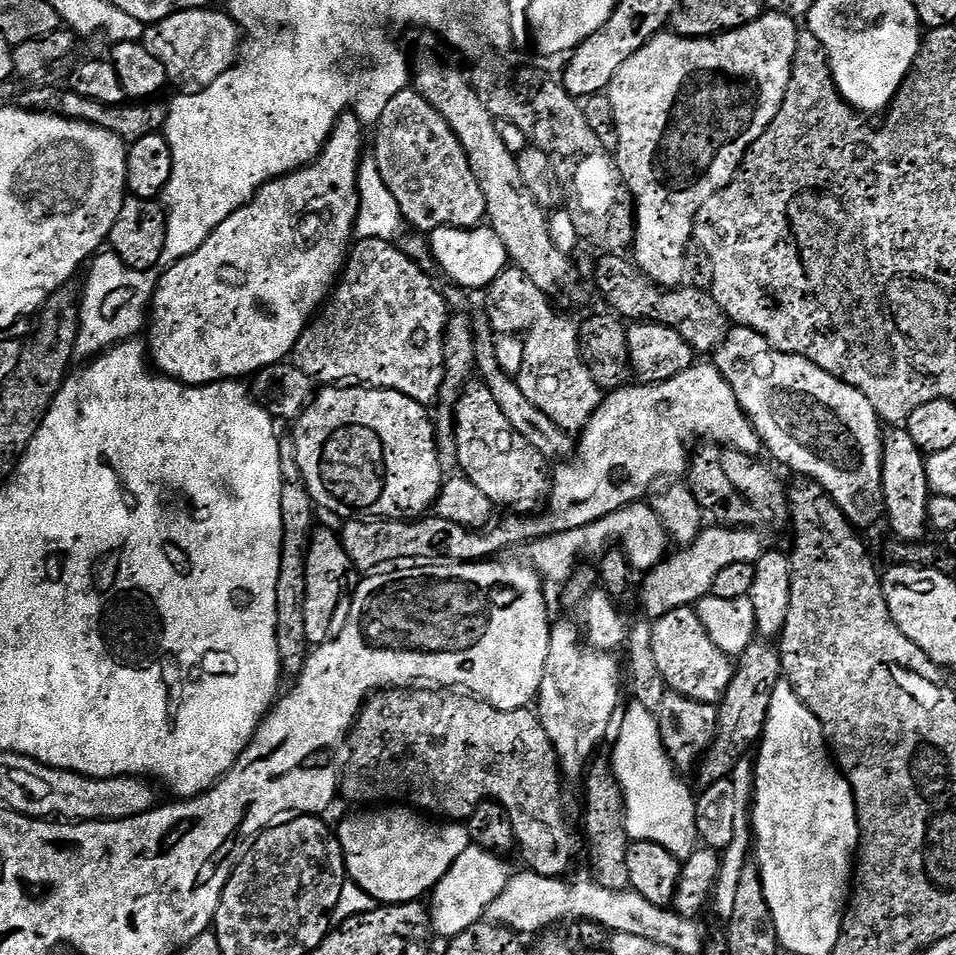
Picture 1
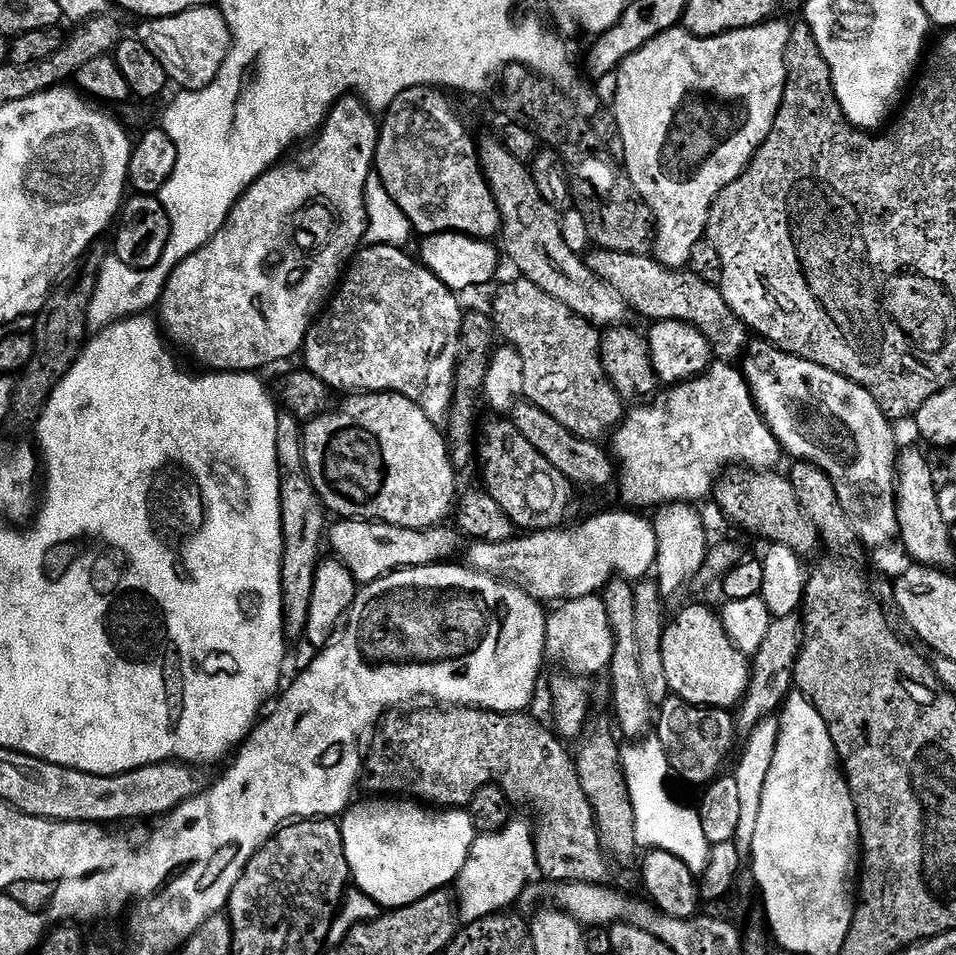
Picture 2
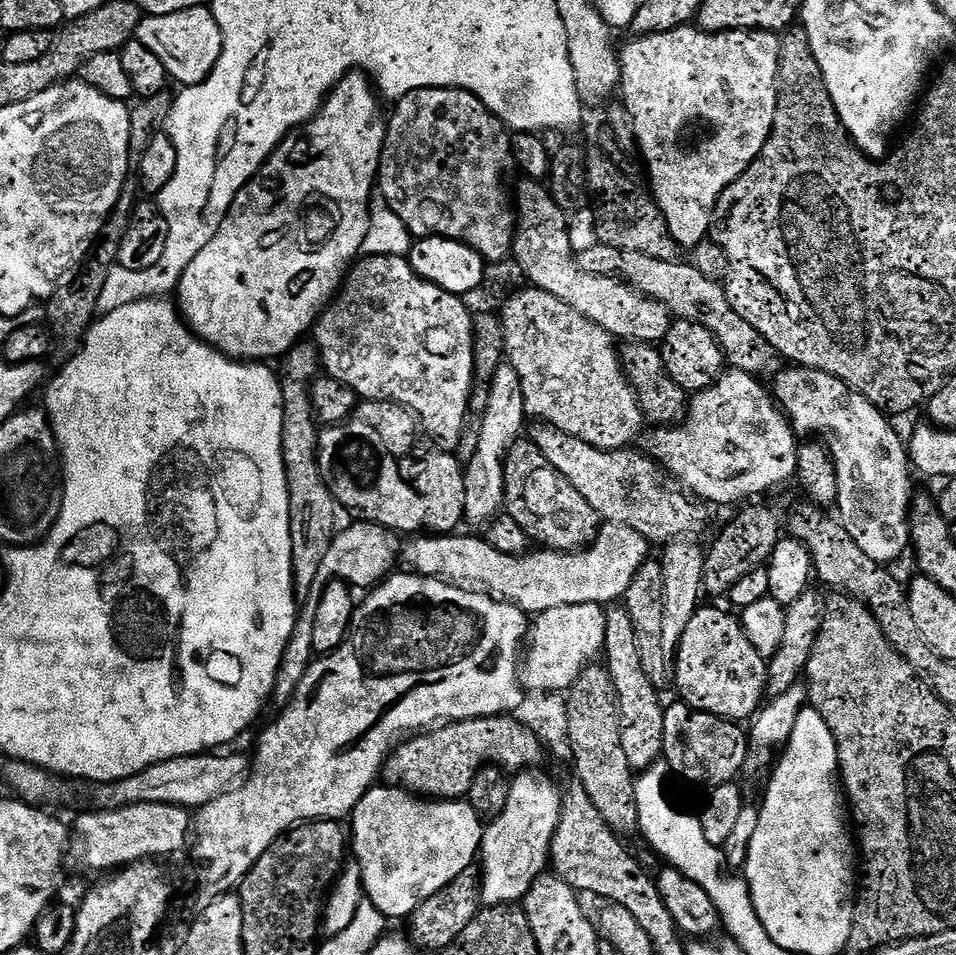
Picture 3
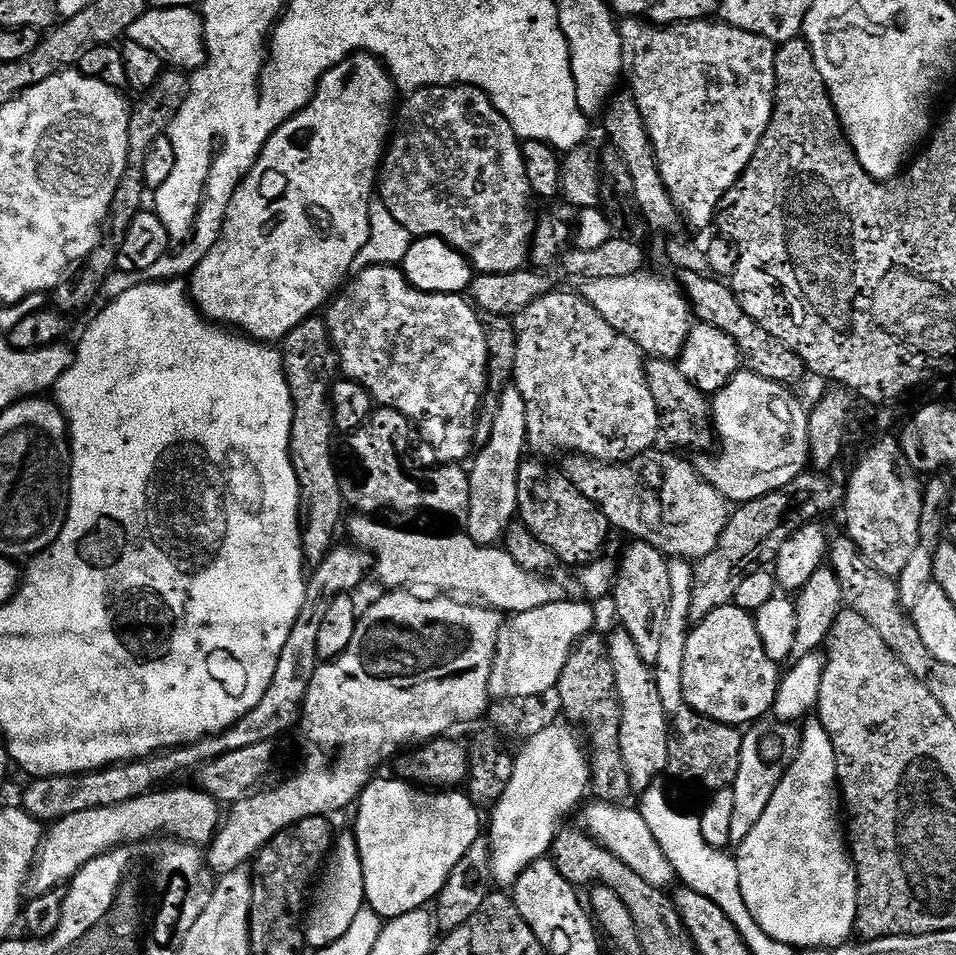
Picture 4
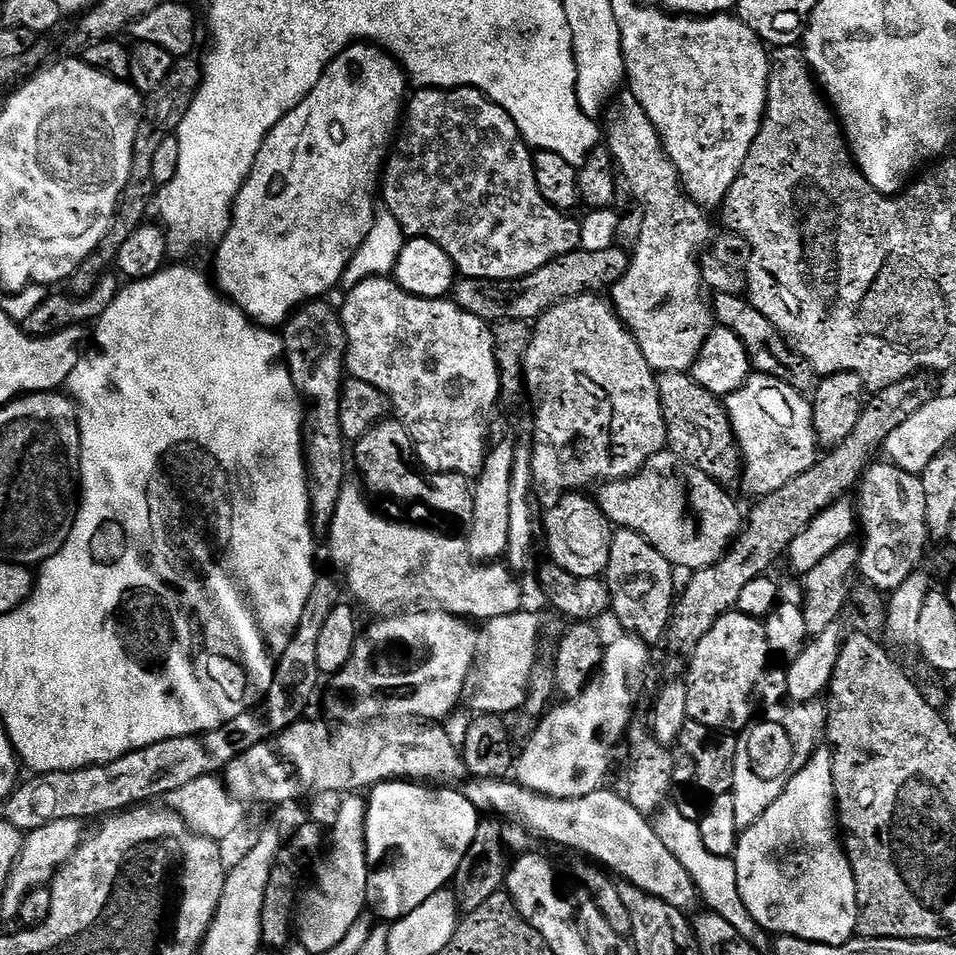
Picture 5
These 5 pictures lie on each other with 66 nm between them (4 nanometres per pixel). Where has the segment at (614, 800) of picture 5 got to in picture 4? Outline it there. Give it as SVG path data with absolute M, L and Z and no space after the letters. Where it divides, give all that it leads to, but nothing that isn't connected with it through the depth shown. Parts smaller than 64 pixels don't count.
M592 802L592 805L584 812L582 827L593 840L596 840L614 858L626 862L634 874L638 874L644 881L650 882L650 886L661 890L668 890L677 883L674 866L666 858L662 846L650 834L650 826L646 826L644 816L635 807L621 806L619 804L605 804L603 802Z

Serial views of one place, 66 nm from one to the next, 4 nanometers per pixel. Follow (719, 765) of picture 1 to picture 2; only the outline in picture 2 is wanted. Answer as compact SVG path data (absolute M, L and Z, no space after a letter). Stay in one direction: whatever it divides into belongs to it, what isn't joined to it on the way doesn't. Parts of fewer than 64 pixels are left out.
M781 616L773 619L766 639L762 642L762 646L758 646L750 664L752 677L748 683L748 693L740 701L734 716L734 728L737 733L749 734L760 722L771 717L788 699L789 692L794 688L796 655L800 653L800 645L803 642L804 630L796 616Z

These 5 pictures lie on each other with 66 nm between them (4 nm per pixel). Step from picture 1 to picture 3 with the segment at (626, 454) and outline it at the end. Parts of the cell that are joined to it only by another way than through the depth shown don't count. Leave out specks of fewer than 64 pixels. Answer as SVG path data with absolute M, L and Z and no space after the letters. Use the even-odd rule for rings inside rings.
M725 371L715 384L691 397L686 415L679 426L653 427L652 433L648 437L643 437L643 451L651 456L685 493L709 505L739 505L741 502L763 497L760 496L763 492L768 492L771 488L786 483L787 480L791 481L796 474L798 438L788 417L780 411L780 406L771 391L765 385L763 388L760 383L757 377L745 372ZM358 520L356 524L337 531L333 536L330 548L318 566L317 577L314 578L313 589L323 590L331 580L340 580L355 589L371 589L385 579L393 568L400 554L400 542L397 535L372 521Z

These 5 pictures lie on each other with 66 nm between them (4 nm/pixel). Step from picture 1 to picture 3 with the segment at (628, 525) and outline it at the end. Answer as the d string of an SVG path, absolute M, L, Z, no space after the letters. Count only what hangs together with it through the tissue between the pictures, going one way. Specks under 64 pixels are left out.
M601 523L599 532L593 537L591 544L583 550L575 552L554 552L551 550L529 551L523 556L502 554L502 550L494 550L487 539L476 536L460 536L461 534L424 534L412 538L402 548L402 560L409 564L413 573L422 576L434 576L437 580L447 580L472 590L487 592L497 600L506 600L518 606L526 614L539 614L546 610L554 610L563 604L598 604L611 605L623 597L624 591L630 586L634 574L649 559L649 541L642 538L630 526L621 524Z

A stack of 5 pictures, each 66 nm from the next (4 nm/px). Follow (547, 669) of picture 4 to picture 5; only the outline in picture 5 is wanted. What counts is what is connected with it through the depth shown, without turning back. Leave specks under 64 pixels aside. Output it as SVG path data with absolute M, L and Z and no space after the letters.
M521 610L506 614L502 618L487 621L479 629L476 641L476 662L466 685L466 704L473 708L473 713L485 716L503 716L508 712L523 709L524 699L528 696L528 684L538 667L536 651L540 648L540 616L536 612Z

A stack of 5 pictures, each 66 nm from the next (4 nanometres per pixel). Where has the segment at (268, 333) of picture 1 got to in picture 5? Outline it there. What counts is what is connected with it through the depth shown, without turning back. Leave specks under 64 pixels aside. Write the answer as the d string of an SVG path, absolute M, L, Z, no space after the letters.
M357 42L349 44L344 51L328 63L328 69L320 75L314 90L306 94L306 98L297 108L291 110L283 116L270 130L270 134L262 142L262 146L256 155L254 166L250 174L244 179L244 185L240 188L240 193L236 196L236 203L232 209L232 221L216 252L216 276L214 284L221 296L232 301L247 315L253 324L260 325L261 328L269 330L279 329L288 323L289 316L310 300L319 300L327 297L328 291L335 284L339 285L344 278L346 266L351 262L352 255L362 246L366 234L370 234L370 226L374 222L374 214L378 207L378 200L372 195L377 195L378 185L382 180L382 173L386 163L386 157L394 143L394 137L402 123L402 113L406 108L406 93L410 84L406 79L406 73L401 68L399 62L394 59L389 52L371 42Z

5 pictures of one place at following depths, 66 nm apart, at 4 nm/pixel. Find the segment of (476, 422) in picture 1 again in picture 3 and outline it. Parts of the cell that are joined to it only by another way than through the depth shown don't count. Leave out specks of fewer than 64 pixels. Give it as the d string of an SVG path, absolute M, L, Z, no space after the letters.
M527 438L517 440L504 458L504 508L506 515L522 526L529 541L536 543L537 540L540 543L537 545L554 552L587 548L602 523L594 506L590 506L590 502L586 502L586 498L582 498L546 458L542 458Z

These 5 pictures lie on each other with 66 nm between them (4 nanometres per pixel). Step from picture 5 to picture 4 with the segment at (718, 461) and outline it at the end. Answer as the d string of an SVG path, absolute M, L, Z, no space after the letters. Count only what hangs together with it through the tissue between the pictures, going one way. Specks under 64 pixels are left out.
M649 359L644 365L644 375L648 378L650 394L660 416L663 439L668 439L673 449L693 448L700 452L703 448L713 447L714 425L710 419L710 400L705 393L699 392L686 378L682 378L677 363L670 360Z

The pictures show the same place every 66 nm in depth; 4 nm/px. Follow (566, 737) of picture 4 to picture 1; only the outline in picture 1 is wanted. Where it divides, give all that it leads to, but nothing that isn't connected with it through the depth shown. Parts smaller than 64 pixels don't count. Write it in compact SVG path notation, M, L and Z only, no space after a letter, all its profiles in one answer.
M470 846L466 850L462 850L462 854L458 854L458 862L454 862L454 866L450 866L450 870L445 874L436 887L430 893L430 919L432 927L437 937L445 936L451 938L462 934L470 926L481 923L485 919L490 902L494 902L499 894L508 885L512 877L512 870L509 870L507 864L495 852L488 852L484 848Z

